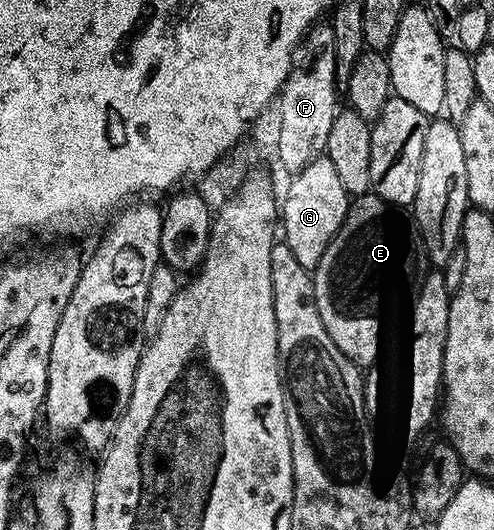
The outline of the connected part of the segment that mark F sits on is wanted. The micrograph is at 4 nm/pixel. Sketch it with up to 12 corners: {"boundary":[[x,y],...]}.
{"boundary":[[334,31],[303,34],[278,94],[280,161],[325,154],[338,112]]}

